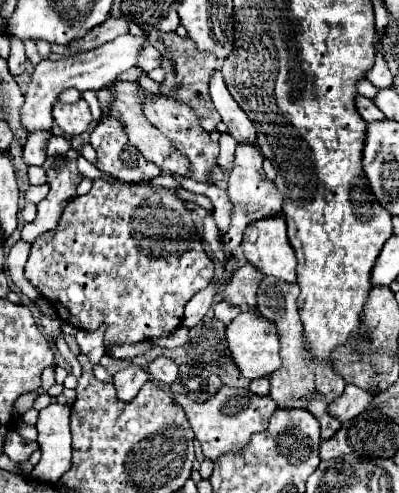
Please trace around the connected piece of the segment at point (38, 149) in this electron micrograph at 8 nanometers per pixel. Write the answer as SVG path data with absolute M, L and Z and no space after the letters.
M51 132L43 134L31 134L23 146L23 162L27 166L41 166L43 158L47 156L47 138Z

